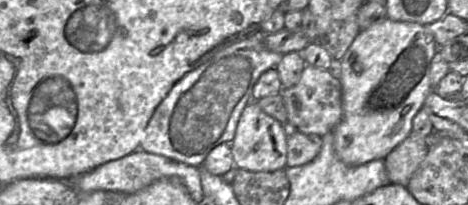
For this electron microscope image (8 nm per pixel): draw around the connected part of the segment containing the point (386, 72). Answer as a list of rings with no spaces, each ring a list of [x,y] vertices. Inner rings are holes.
[[[384,18],[355,37],[341,61],[342,118],[332,131],[334,149],[344,163],[358,166],[384,159],[412,131],[412,120],[432,91],[430,66],[438,46],[425,26]]]

